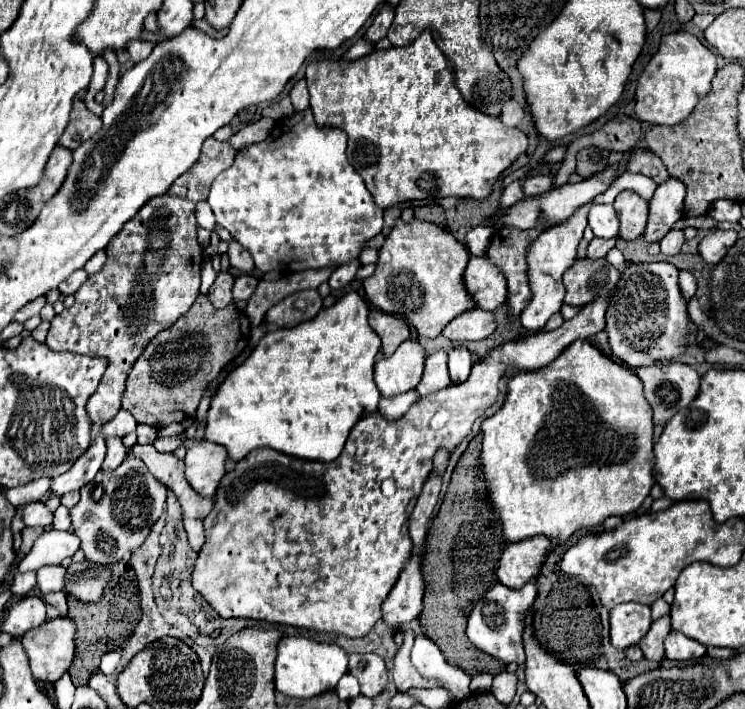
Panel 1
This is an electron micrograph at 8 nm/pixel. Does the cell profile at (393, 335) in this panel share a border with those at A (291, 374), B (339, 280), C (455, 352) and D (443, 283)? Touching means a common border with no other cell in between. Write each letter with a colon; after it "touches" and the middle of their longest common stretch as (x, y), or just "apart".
A: touches (374, 330)
B: apart
C: apart
D: touches (396, 315)

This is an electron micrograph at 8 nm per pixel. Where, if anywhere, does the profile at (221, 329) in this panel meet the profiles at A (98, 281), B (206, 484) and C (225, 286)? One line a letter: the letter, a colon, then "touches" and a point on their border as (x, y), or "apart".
A: touches (149, 342)
B: touches (169, 424)
C: touches (217, 306)

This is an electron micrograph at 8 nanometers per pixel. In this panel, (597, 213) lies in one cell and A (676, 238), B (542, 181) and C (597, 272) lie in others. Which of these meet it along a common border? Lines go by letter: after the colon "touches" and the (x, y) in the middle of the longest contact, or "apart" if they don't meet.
A: apart
B: apart
C: apart

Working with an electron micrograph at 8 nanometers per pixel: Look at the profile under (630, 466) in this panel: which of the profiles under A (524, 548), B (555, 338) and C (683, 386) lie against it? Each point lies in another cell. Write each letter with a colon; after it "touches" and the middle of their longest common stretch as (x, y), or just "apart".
A: touches (533, 537)
B: touches (554, 359)
C: touches (644, 395)

